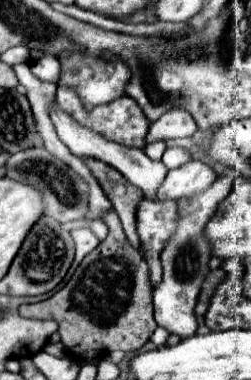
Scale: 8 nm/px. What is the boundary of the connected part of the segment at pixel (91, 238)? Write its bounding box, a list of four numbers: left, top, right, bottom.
[72,229,100,265]

